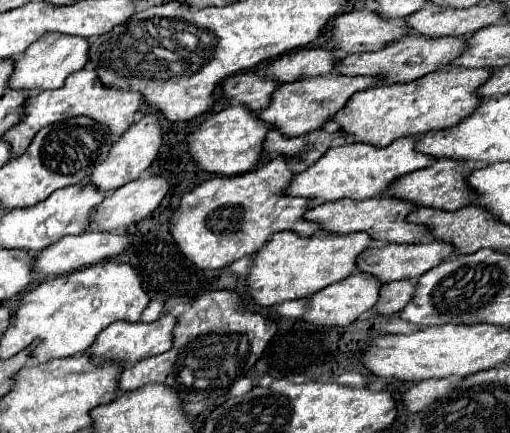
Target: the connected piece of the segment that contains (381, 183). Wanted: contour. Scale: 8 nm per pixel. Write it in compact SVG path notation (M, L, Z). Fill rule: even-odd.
M407 136L407 138L397 138L385 148L377 148L373 144L343 144L329 148L313 166L307 170L299 172L291 186L285 190L285 194L291 196L305 196L313 198L319 202L333 202L341 198L369 198L369 196L379 196L385 190L391 188L391 184L401 178L403 174L421 170L429 164L433 164L437 158L425 156L415 150L417 146L417 136Z

